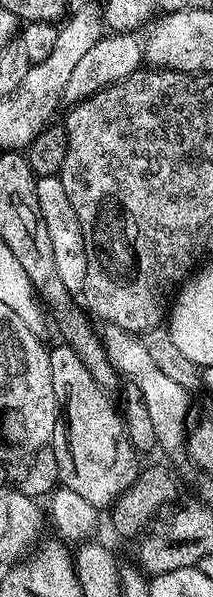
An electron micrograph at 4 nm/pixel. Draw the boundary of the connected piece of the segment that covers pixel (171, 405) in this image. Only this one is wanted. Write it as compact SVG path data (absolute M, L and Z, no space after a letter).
M106 324L103 329L103 332L100 332L100 343L108 362L119 377L125 378L142 392L144 406L148 406L148 415L152 418L152 430L156 430L157 447L166 452L181 453L184 448L182 423L190 412L192 393L184 390L184 386L179 386L174 379L166 377L156 367L156 362L148 355L144 342L135 333L120 330L120 326L115 324Z

